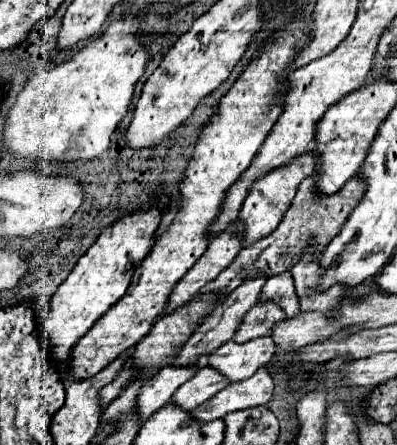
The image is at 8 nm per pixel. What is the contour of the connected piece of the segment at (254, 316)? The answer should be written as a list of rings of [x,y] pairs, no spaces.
[[[259,303],[259,305],[251,307],[247,311],[247,315],[241,319],[241,323],[239,323],[239,327],[233,335],[233,341],[235,343],[245,343],[245,341],[269,335],[273,325],[277,321],[283,321],[283,319],[285,319],[285,313],[277,305]]]

